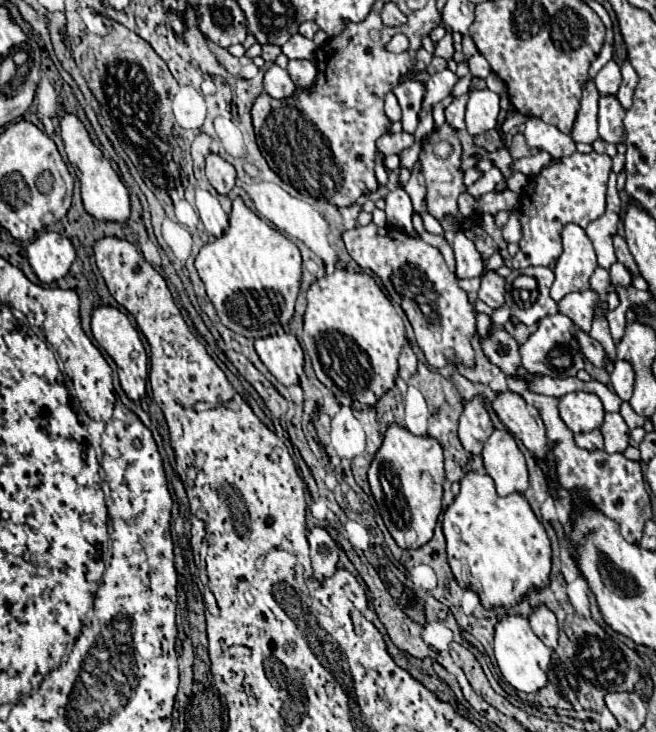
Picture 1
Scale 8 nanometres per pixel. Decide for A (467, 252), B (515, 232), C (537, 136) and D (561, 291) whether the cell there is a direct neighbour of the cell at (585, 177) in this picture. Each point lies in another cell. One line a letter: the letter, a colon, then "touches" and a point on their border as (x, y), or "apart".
A: apart
B: touches (521, 224)
C: touches (564, 157)
D: touches (561, 240)

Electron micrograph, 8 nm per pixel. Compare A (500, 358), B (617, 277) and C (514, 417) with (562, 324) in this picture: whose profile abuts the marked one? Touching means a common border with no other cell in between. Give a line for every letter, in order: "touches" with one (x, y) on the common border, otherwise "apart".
A: touches (520, 355)
B: apart
C: apart

